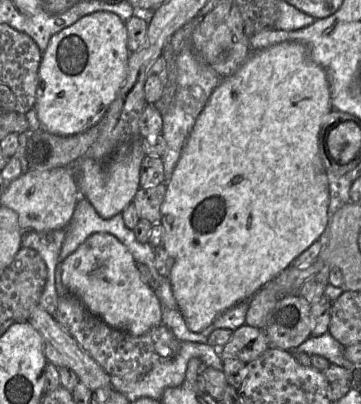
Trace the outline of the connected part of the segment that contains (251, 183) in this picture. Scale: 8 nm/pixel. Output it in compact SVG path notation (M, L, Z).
M296 41L282 42L253 52L236 73L211 94L189 134L161 205L163 248L173 260L169 281L178 310L190 331L203 332L223 312L248 301L264 284L288 268L296 257L319 240L324 233L328 224L329 189L326 171L319 156L318 136L323 117L331 109L333 108L325 71L312 60L305 44Z

